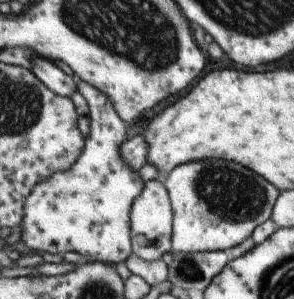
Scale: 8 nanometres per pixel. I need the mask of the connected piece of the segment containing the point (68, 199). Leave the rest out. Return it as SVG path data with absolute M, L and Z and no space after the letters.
M76 80L77 91L86 102L88 113L88 124L89 124L89 136L84 139L84 147L82 151L78 154L78 157L74 163L66 169L65 172L53 173L48 179L38 182L29 193L29 196L26 196L26 199L23 203L23 212L22 219L18 226L23 227L23 233L21 234L20 240L24 242L23 248L29 251L41 251L41 252L50 252L51 254L59 253L62 255L64 252L77 252L79 256L82 256L83 261L87 263L92 263L95 261L103 261L104 263L117 263L124 262L128 256L132 254L132 246L130 243L130 220L129 220L129 209L133 199L141 192L144 182L142 182L136 172L131 170L119 156L119 147L120 144L125 140L125 134L127 134L127 124L117 116L117 113L114 111L113 106L109 104L109 100L105 98L105 94L97 92L93 89L91 84L85 84L83 80Z

